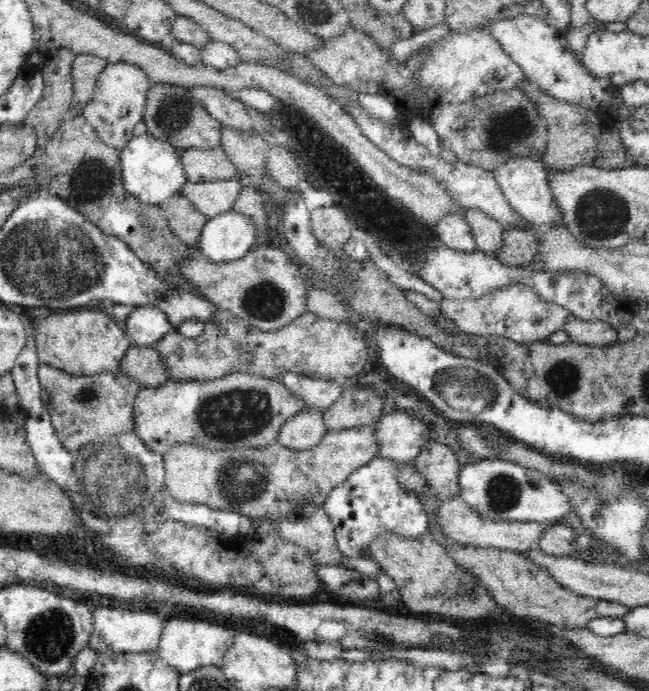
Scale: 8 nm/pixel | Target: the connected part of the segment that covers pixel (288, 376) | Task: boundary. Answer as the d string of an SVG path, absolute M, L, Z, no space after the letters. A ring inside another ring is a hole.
M282 372L279 380L296 398L301 398L308 411L327 409L344 392L339 380L309 374Z

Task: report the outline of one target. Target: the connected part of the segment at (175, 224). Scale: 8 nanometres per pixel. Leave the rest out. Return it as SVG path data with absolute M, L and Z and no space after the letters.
M181 193L162 202L159 208L164 212L170 230L184 244L197 250L202 227L209 218L195 210L192 202Z

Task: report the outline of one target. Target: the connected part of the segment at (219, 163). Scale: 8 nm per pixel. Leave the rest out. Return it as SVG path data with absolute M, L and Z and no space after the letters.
M215 147L211 150L188 148L180 151L181 162L190 183L235 179L238 171L226 157L226 152Z

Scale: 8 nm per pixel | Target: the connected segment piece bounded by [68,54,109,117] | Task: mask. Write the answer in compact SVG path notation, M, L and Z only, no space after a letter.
M95 54L75 55L71 70L73 99L68 112L69 117L83 114L85 106L92 100L98 75L108 64L106 59Z

